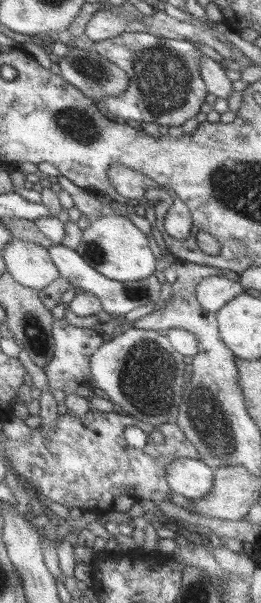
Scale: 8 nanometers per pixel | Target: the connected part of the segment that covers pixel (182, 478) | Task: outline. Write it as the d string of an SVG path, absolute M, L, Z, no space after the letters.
M176 458L166 471L170 488L188 500L198 501L212 490L216 469L194 458Z

